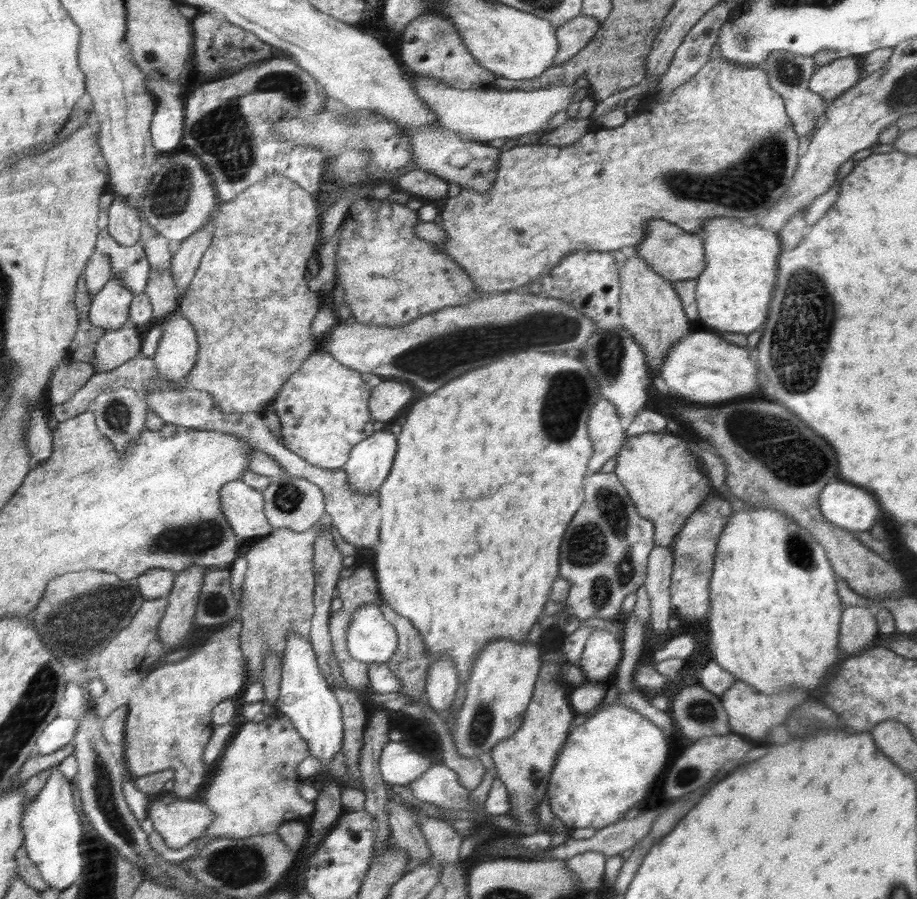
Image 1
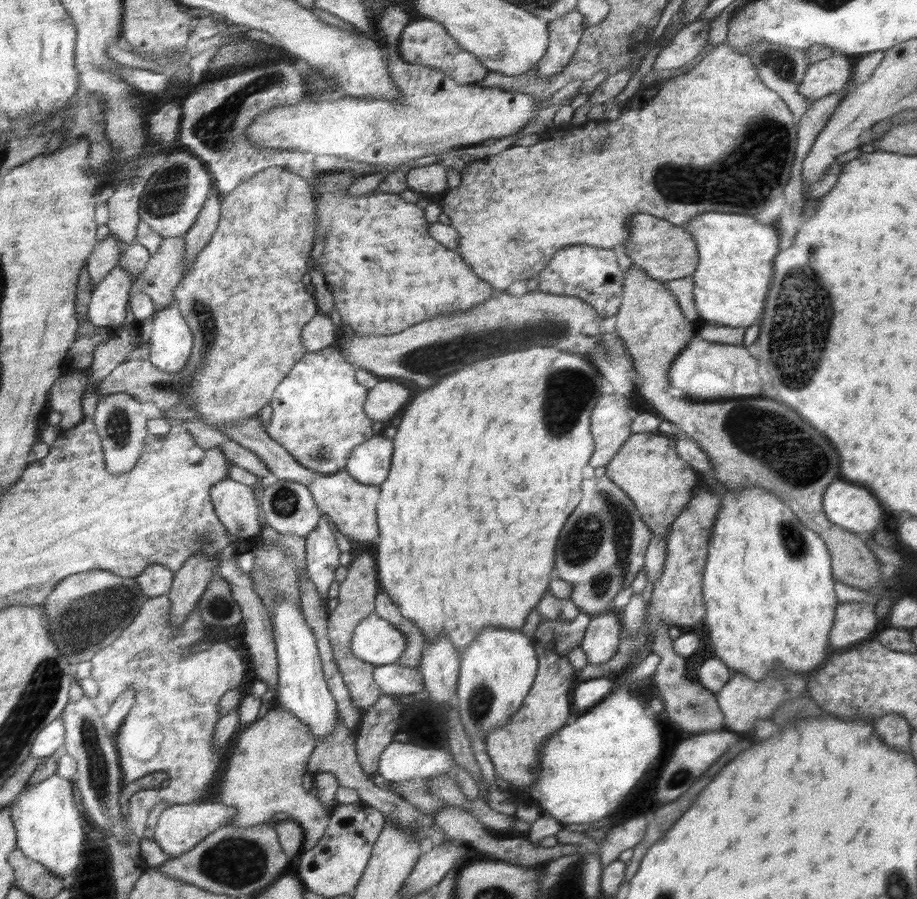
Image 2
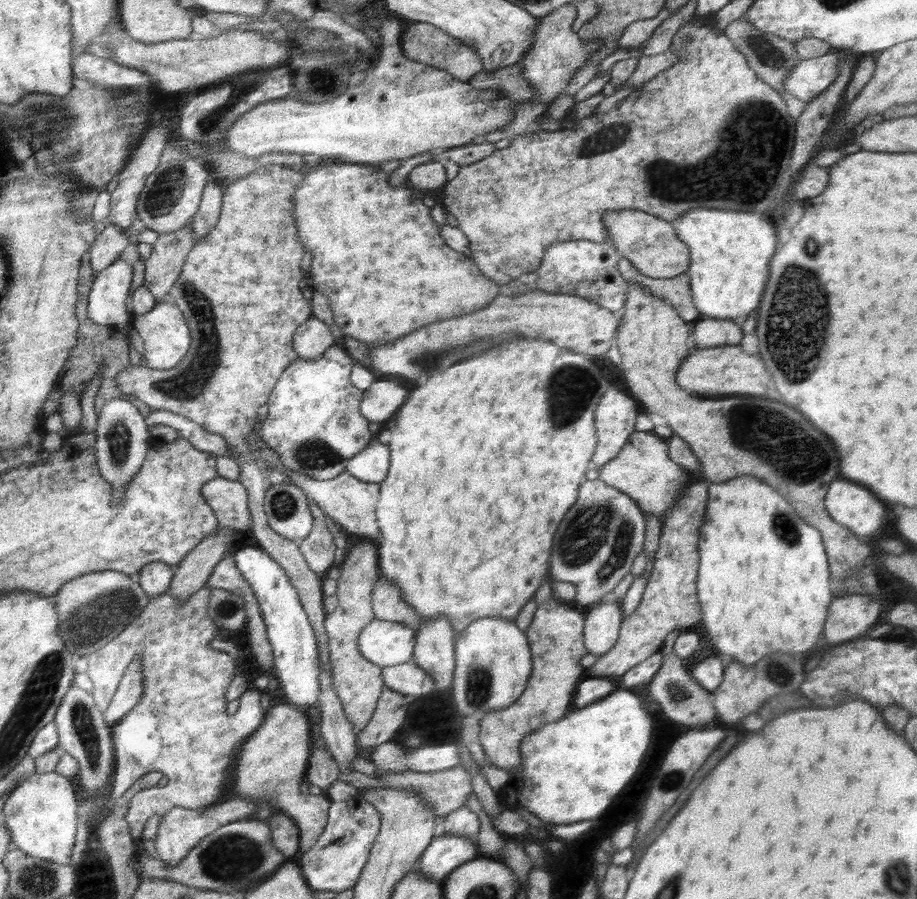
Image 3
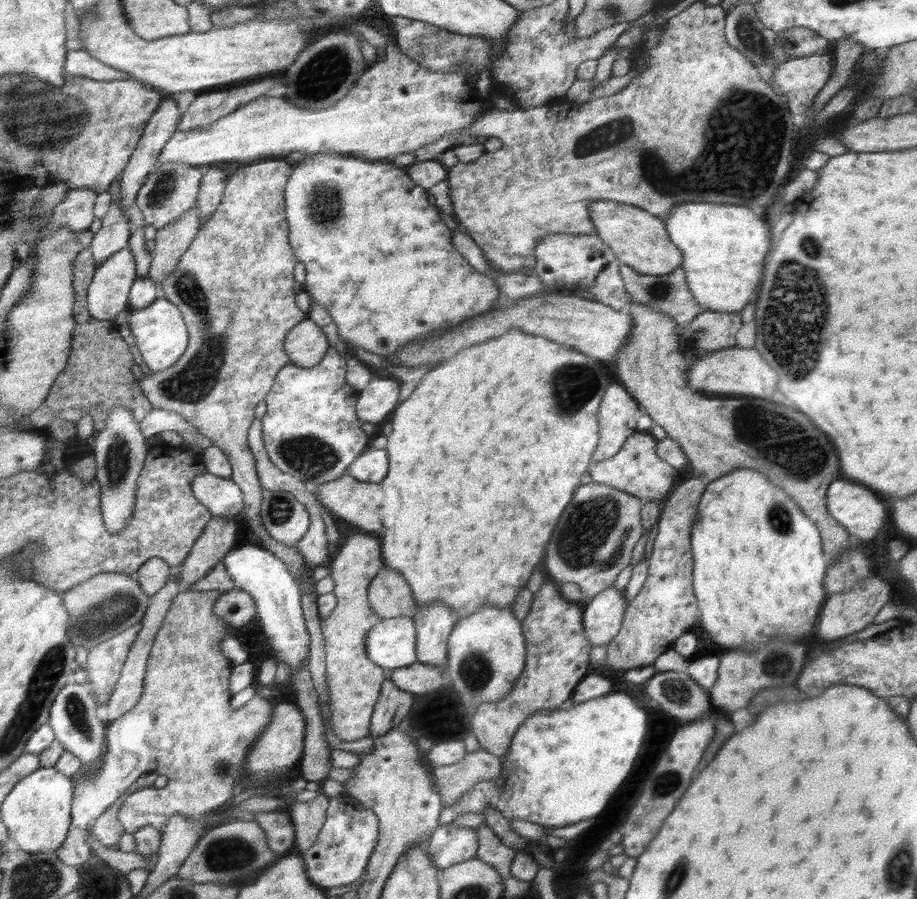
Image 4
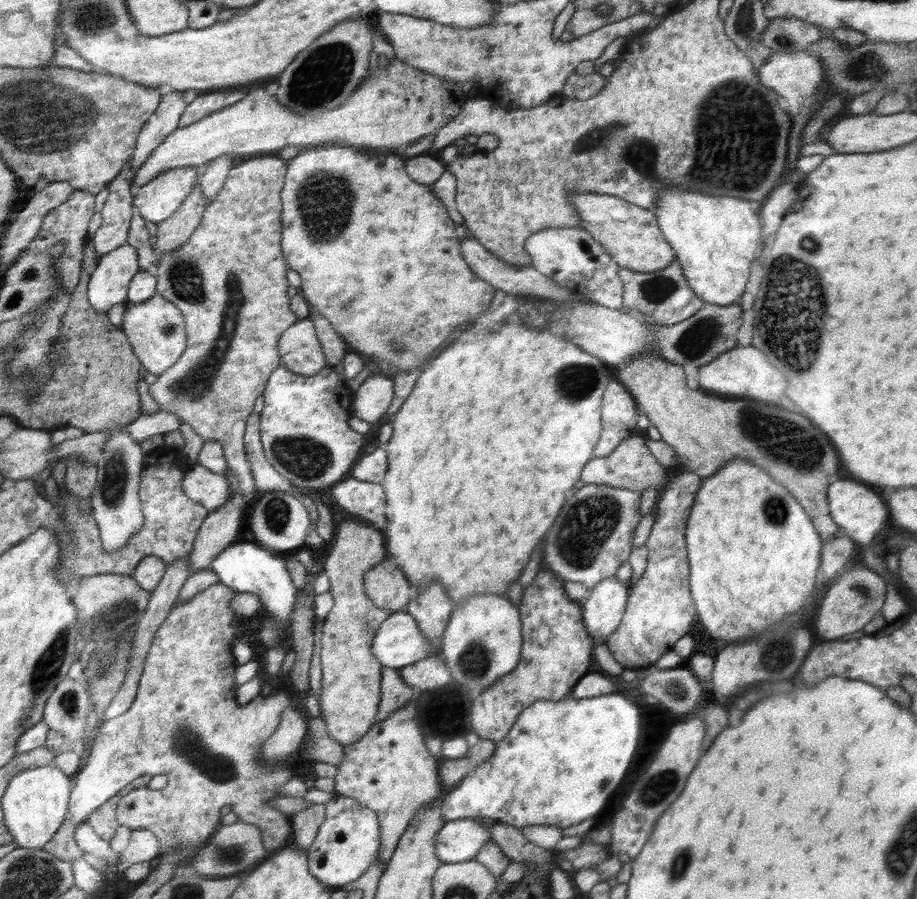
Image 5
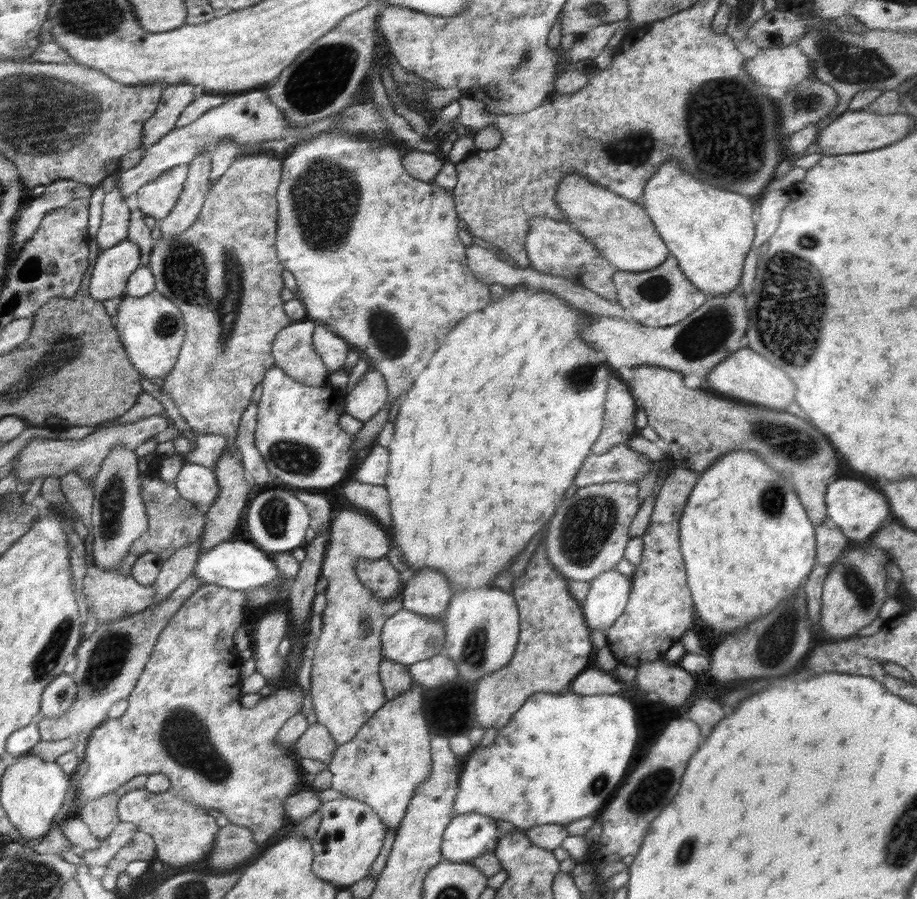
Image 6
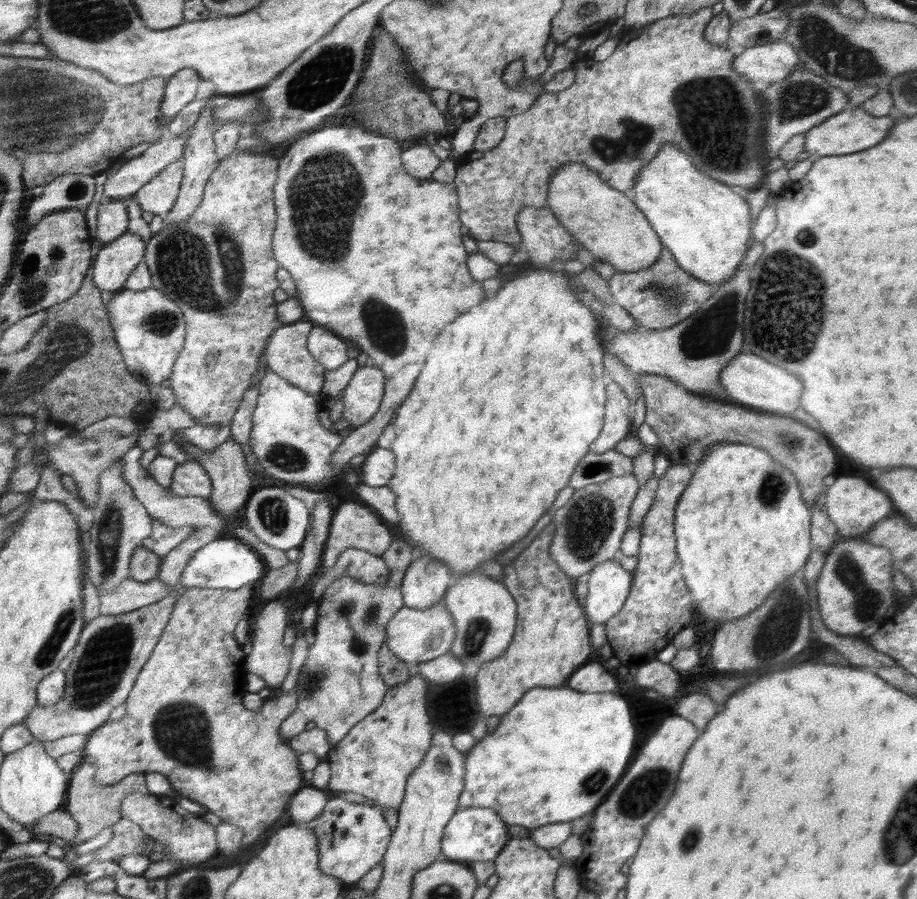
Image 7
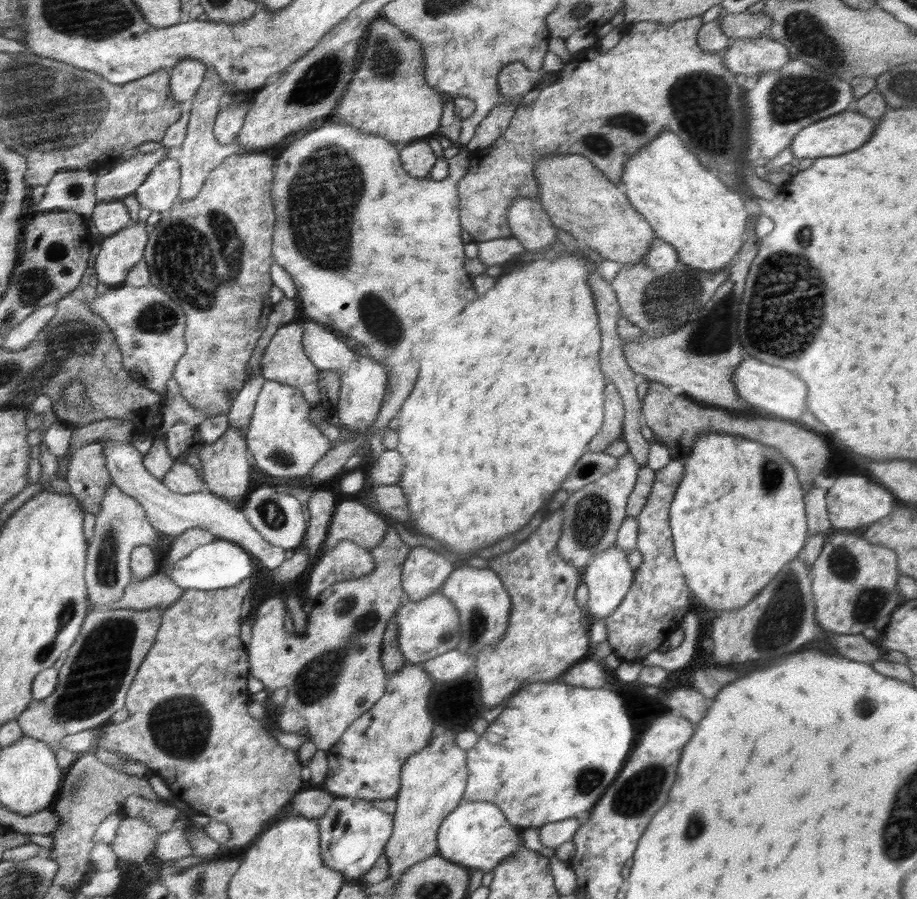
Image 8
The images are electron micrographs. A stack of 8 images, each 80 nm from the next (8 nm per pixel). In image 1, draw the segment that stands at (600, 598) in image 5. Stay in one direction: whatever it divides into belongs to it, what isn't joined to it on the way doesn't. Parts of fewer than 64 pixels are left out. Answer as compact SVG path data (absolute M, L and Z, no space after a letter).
M601 623L594 627L589 634L584 651L582 653L578 667L585 676L586 683L604 683L607 684L610 674L616 670L619 666L619 662L622 660L623 651L621 649L620 640L618 640L613 634L610 623Z

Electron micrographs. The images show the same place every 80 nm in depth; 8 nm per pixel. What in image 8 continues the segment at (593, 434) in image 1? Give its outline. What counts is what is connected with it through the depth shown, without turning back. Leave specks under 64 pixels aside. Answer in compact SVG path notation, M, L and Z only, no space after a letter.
M608 382L605 388L603 423L598 434L588 443L587 450L595 453L603 452L610 444L622 439L624 417L622 397L616 386Z

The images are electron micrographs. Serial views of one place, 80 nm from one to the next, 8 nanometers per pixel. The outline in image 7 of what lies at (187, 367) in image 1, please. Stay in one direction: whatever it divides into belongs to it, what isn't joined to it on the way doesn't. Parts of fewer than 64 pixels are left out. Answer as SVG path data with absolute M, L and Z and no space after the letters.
M152 287L138 292L123 289L113 293L107 304L127 368L144 384L163 384L174 370L185 343L184 315L171 298Z

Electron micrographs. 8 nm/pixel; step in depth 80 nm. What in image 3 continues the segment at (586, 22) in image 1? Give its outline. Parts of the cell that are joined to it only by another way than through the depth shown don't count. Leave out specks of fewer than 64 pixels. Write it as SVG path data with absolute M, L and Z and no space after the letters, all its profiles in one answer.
M564 4L542 17L536 30L534 30L534 44L525 54L526 58L520 62L520 77L529 80L534 86L533 102L549 102L558 97L568 86L575 72L593 55L592 44L581 41L580 37L572 31L576 8L572 4Z

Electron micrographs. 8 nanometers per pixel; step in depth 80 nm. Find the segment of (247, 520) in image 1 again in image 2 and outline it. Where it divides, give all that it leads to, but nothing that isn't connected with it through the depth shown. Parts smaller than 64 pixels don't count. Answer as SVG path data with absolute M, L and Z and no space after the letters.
M227 478L212 487L211 498L215 512L224 528L237 540L258 535L262 528L261 502L254 497L254 490Z

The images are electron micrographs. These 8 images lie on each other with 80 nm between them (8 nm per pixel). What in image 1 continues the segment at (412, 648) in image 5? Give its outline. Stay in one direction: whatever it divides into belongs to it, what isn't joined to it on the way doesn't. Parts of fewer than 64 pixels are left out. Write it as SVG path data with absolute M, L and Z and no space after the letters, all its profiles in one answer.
M378 601L356 608L348 626L347 649L354 660L386 663L397 651L397 632L382 615Z

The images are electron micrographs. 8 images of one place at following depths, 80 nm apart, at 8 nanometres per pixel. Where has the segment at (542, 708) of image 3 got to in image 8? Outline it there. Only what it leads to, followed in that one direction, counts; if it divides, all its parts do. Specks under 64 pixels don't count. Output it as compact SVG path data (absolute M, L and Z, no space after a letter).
M562 510L552 512L546 524L542 522L536 532L514 550L487 560L489 568L500 576L510 594L512 610L501 641L485 646L477 654L475 665L486 709L510 700L528 683L560 680L562 673L588 657L589 633L580 623L580 618L586 616L586 609L577 605L575 597L583 576L556 552L564 519Z

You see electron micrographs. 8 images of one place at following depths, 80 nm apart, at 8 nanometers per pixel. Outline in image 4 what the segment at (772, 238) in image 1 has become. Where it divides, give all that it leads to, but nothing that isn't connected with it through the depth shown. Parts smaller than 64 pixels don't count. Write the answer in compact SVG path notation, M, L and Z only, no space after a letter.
M688 201L677 204L662 219L667 228L668 238L682 251L681 268L698 304L701 304L705 310L739 313L750 303L754 288L756 285L760 286L760 278L764 273L764 257L767 256L771 245L771 226L764 217L756 215L747 206Z

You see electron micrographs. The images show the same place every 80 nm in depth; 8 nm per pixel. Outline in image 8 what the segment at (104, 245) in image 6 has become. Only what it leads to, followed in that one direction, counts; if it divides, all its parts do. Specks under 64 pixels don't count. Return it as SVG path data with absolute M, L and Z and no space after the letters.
M125 200L101 202L96 201L90 219L94 220L94 224L96 225L99 234L106 238L107 236L114 234L117 230L120 230L122 227L129 225L131 223L131 214L129 213L129 210L126 208Z

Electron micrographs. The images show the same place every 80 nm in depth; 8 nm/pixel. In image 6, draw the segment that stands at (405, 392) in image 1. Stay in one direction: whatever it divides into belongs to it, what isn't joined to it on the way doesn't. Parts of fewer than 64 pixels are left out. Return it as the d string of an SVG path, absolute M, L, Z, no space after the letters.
M370 366L356 387L347 393L344 413L365 423L387 403L387 385L383 373Z

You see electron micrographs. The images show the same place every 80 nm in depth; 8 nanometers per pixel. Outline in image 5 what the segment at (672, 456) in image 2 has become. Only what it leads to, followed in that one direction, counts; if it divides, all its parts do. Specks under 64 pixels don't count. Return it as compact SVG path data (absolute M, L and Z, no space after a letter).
M646 435L632 436L623 440L615 448L614 452L603 457L592 457L584 468L581 470L582 476L580 481L586 484L602 484L610 485L614 488L624 488L624 490L634 490L634 492L642 493L645 490L654 490L661 493L666 484L666 467L660 465L656 458L650 453L645 441L648 439Z

